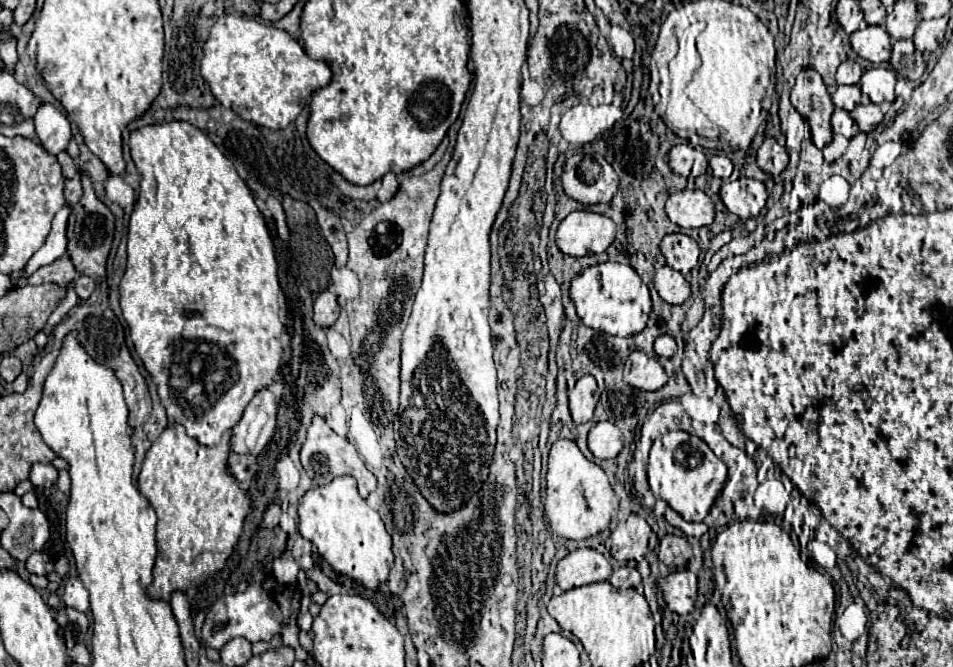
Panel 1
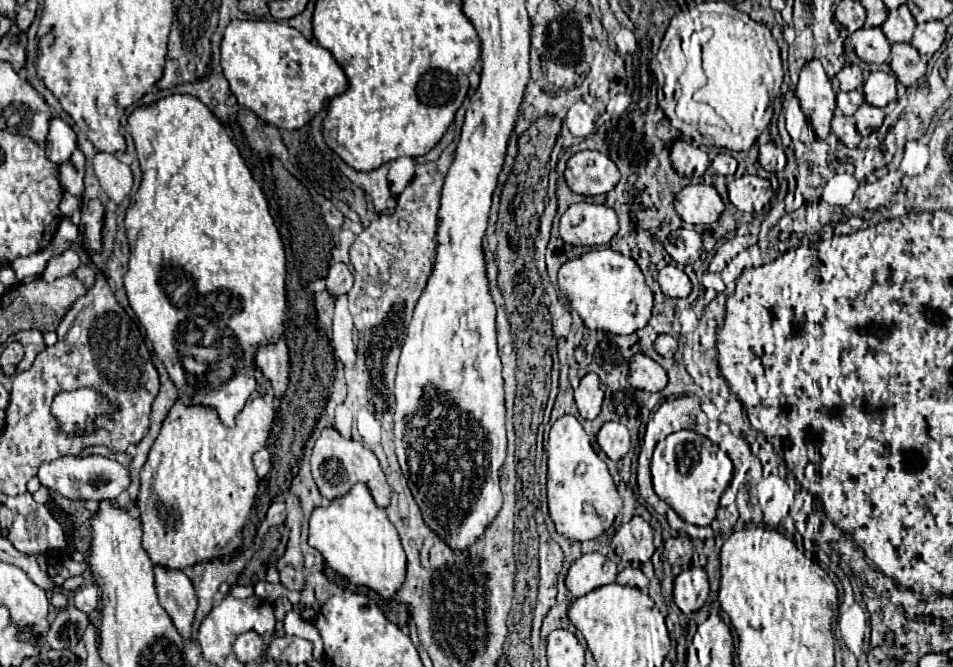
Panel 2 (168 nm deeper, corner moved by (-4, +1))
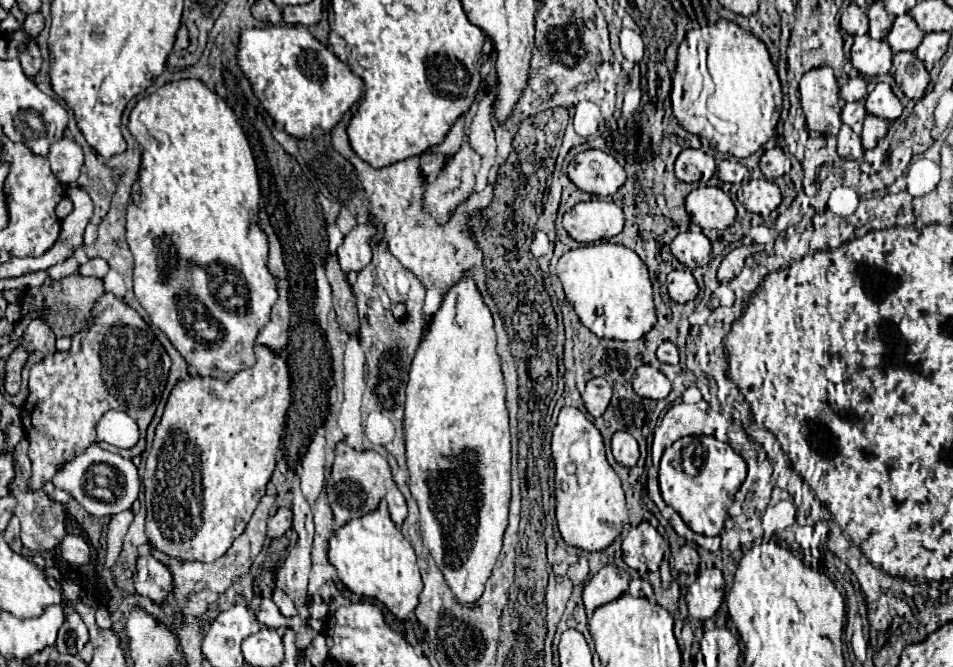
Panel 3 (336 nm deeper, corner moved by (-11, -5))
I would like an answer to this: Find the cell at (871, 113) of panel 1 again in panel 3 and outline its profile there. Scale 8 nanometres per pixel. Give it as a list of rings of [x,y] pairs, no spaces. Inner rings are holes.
[[[868,114],[864,120],[864,130],[862,130],[862,146],[864,148],[874,148],[880,138],[884,138],[888,132],[888,122],[884,118]]]

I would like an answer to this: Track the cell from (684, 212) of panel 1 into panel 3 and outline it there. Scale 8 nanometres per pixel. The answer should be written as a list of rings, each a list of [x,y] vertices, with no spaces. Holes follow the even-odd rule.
[[[696,188],[690,192],[686,212],[700,228],[728,228],[736,218],[732,200],[720,188]]]

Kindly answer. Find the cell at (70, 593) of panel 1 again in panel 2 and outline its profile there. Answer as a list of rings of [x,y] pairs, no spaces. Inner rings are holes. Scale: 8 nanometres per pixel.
[[[81,586],[79,590],[75,590],[73,602],[81,612],[91,614],[99,602],[99,588],[97,586]]]

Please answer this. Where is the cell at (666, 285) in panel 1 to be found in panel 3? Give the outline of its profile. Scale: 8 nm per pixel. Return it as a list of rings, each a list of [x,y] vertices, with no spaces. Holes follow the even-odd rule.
[[[680,268],[668,274],[668,294],[674,302],[690,302],[698,296],[698,284],[688,268]]]

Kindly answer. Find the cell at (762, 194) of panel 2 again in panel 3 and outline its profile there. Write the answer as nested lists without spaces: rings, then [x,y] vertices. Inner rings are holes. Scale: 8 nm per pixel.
[[[765,178],[750,181],[737,192],[738,201],[747,211],[766,218],[782,201],[779,187]]]

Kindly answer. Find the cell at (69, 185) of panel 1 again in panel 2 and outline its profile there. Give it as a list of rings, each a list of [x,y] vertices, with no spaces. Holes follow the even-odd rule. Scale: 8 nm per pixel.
[[[65,192],[63,198],[61,198],[61,202],[59,202],[61,214],[63,214],[63,216],[75,216],[75,214],[79,212],[79,208],[81,208],[81,198],[71,196],[71,194]]]

